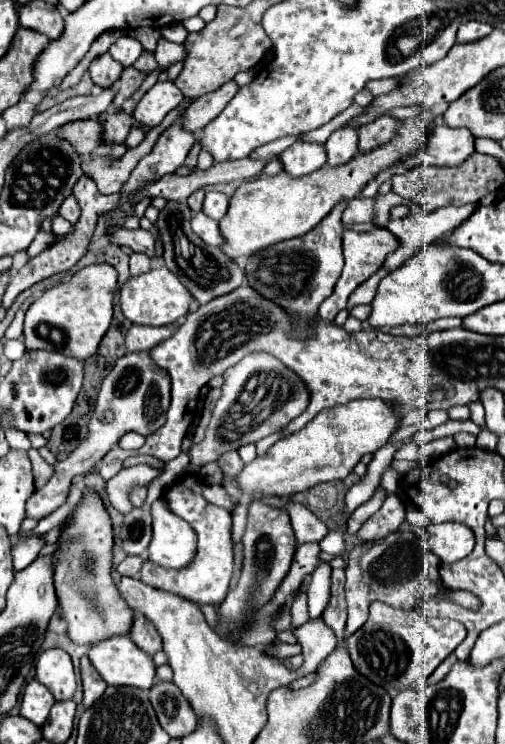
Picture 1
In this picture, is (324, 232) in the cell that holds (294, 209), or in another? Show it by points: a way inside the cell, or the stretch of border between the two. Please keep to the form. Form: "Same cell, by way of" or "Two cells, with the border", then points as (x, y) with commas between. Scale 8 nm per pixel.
Two cells, with the border (276, 245), (278, 242), (298, 238), (298, 236), (303, 236), (305, 233), (310, 232), (332, 211), (334, 206), (337, 206), (342, 200), (349, 201)

